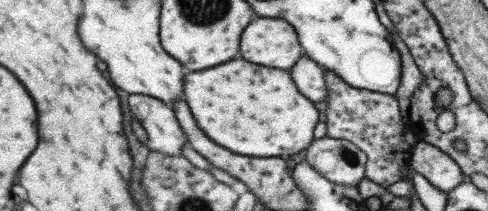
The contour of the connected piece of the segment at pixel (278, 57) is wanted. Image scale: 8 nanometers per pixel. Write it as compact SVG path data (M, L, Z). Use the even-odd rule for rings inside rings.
M255 16L242 34L240 56L254 64L290 71L298 58L306 56L298 33L288 21Z

